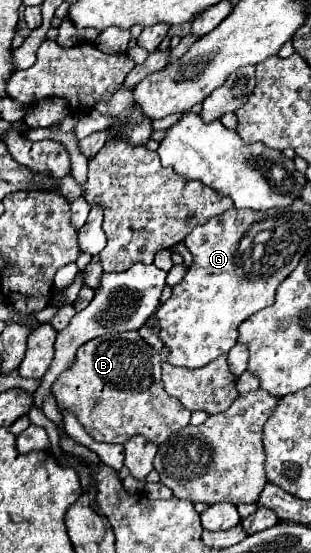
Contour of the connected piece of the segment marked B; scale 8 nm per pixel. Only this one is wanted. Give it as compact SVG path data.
M138 332L106 334L80 346L76 352L76 362L52 384L52 396L56 398L58 410L68 410L70 414L74 414L76 420L96 442L124 444L132 436L142 434L146 440L162 444L164 440L168 440L170 434L188 426L192 414L180 404L180 400L166 394L160 380L160 354L150 344L146 344Z

